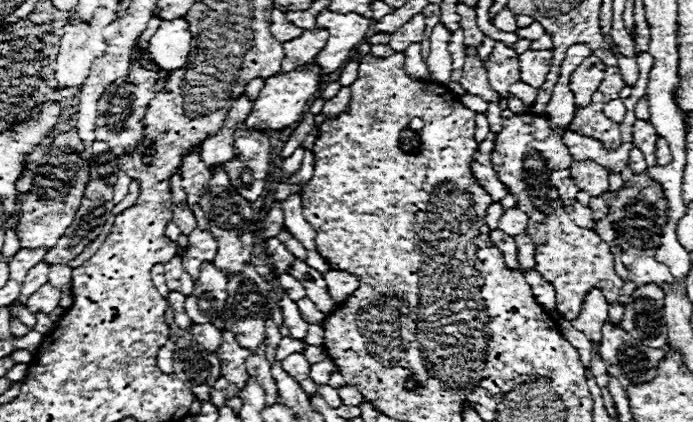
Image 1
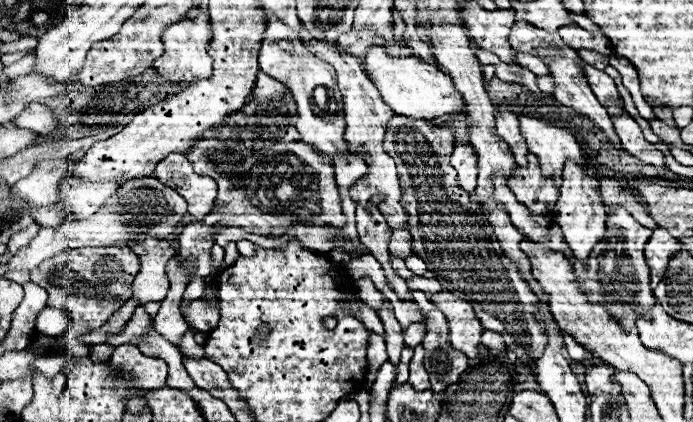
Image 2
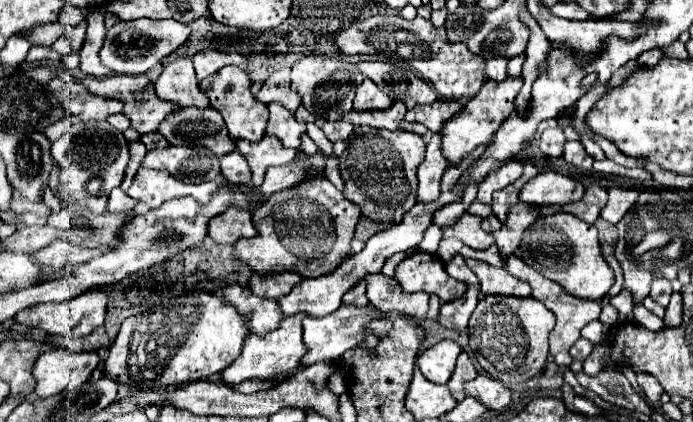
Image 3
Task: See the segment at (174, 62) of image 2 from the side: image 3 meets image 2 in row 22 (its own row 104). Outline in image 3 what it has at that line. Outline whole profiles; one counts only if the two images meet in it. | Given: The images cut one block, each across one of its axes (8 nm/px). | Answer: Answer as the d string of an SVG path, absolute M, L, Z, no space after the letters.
M180 58L168 64L154 86L156 86L156 94L162 100L176 104L176 110L184 110L190 106L196 108L210 106L208 96L198 88L196 72L190 58Z

